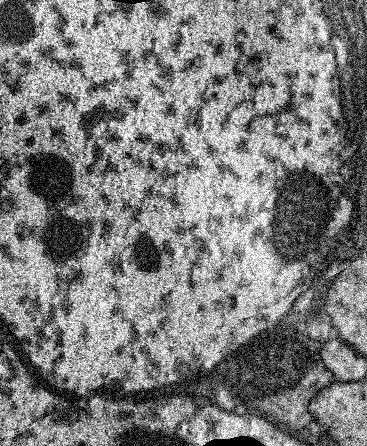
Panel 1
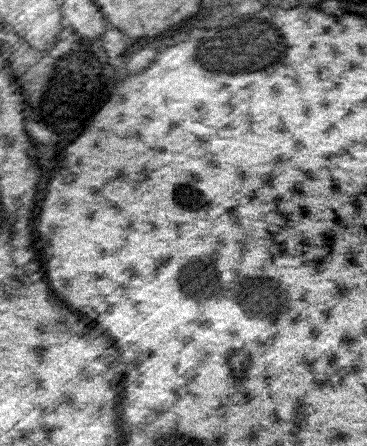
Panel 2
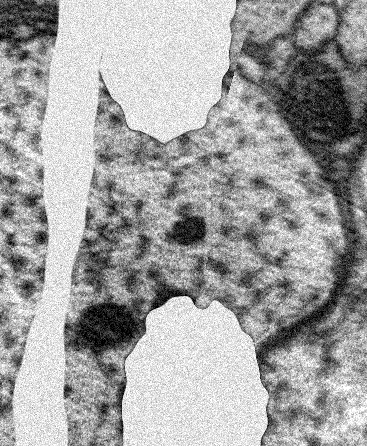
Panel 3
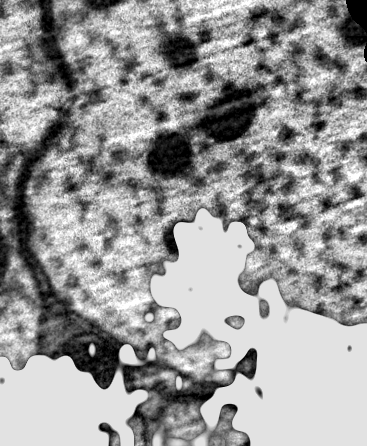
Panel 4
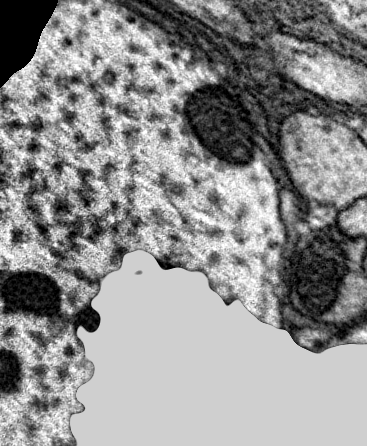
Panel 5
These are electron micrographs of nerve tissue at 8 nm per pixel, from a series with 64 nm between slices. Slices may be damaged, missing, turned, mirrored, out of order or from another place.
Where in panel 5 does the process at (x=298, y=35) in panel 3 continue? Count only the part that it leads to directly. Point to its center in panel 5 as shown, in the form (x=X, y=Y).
(x=364, y=217)

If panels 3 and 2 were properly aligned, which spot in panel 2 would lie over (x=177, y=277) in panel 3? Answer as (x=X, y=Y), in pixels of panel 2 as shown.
(x=199, y=245)

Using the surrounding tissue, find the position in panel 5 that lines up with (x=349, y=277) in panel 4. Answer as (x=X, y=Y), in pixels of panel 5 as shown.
(x=111, y=108)

